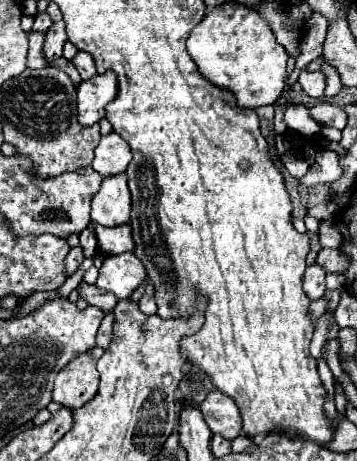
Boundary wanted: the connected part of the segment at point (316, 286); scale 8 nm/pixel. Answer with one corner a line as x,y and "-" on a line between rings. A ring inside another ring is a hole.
312,263
310,267
306,267
306,273
304,273
304,291
310,299
318,299
324,295
324,275
326,275
326,269
318,263

